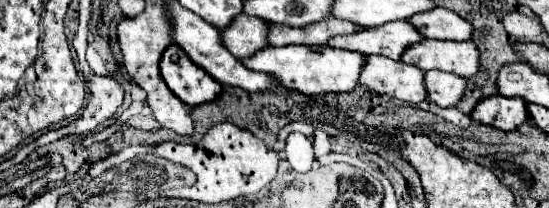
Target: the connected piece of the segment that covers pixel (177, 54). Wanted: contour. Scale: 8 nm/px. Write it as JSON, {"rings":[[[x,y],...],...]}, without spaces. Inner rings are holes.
{"rings":[[[170,45],[162,53],[162,79],[168,89],[186,105],[202,105],[222,91],[222,85],[214,81],[206,71],[190,61],[190,57],[178,47]]]}

